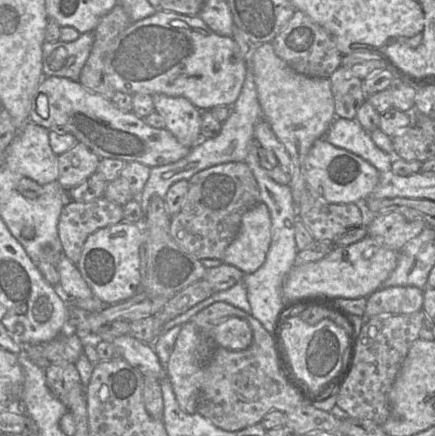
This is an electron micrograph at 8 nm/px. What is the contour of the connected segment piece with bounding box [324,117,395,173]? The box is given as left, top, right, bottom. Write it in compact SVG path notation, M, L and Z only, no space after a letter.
M335 117L324 139L336 147L360 156L380 173L391 170L395 156L378 148L370 134L355 119Z

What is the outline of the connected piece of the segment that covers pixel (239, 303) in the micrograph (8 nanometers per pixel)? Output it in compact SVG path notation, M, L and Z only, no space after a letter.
M240 280L231 288L214 293L212 296L208 297L207 299L191 307L185 313L178 315L177 317L166 322L162 326L161 332L167 332L169 329L171 329L174 326L182 325L188 322L198 312L212 305L215 302L229 303L235 307L242 309L247 314L252 315L252 310L251 310L251 307L247 298L246 287L243 281Z

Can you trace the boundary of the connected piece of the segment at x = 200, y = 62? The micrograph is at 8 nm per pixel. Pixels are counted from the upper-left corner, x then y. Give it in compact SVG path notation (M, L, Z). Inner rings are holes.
M157 10L153 15L131 23L112 42L105 58L105 71L116 92L165 94L187 98L201 111L216 106L232 106L238 99L246 77L246 62L231 36L212 31L199 15Z

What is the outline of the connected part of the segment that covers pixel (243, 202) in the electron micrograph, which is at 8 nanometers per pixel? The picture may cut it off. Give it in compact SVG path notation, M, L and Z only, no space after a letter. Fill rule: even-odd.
M244 161L212 166L193 175L188 183L181 210L171 218L169 235L198 260L222 261L226 248L238 233L243 214L261 201L258 183Z

